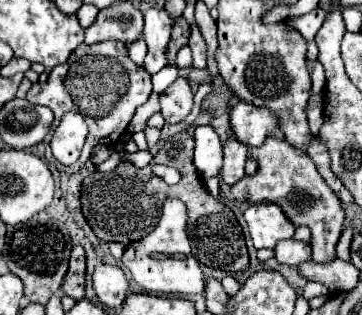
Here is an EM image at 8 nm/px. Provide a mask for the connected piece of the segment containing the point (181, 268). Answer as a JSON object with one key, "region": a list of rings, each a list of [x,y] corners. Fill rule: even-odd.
{"region":[[[127,246],[125,254],[121,258],[123,266],[131,272],[133,280],[145,288],[147,292],[157,292],[157,294],[203,294],[203,272],[199,268],[199,262],[193,256],[187,258],[151,258],[151,256],[141,256],[135,246]]]}

